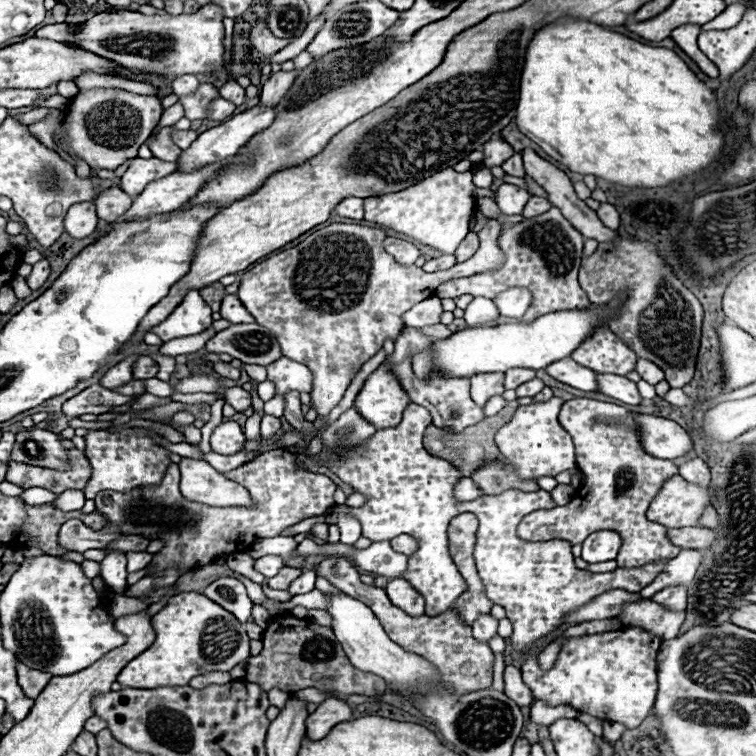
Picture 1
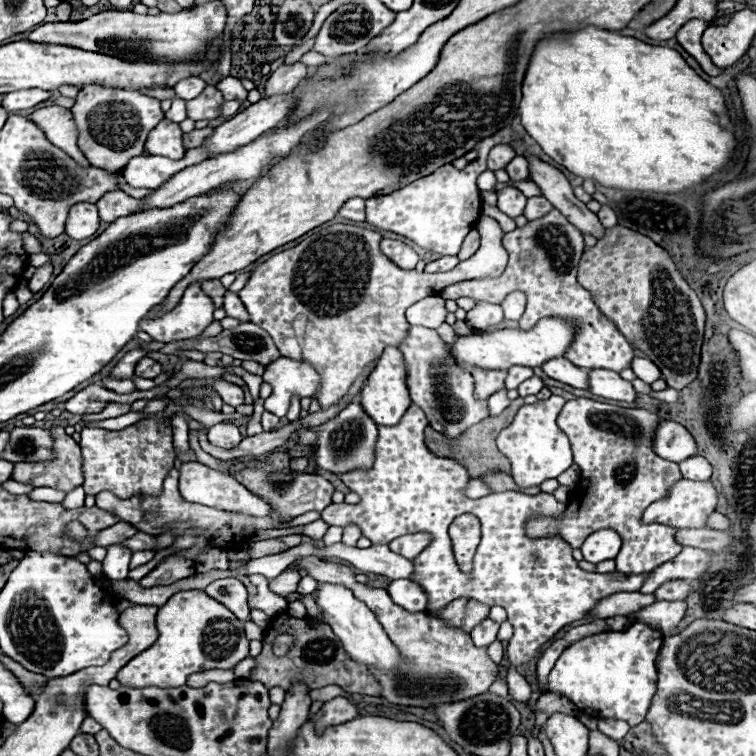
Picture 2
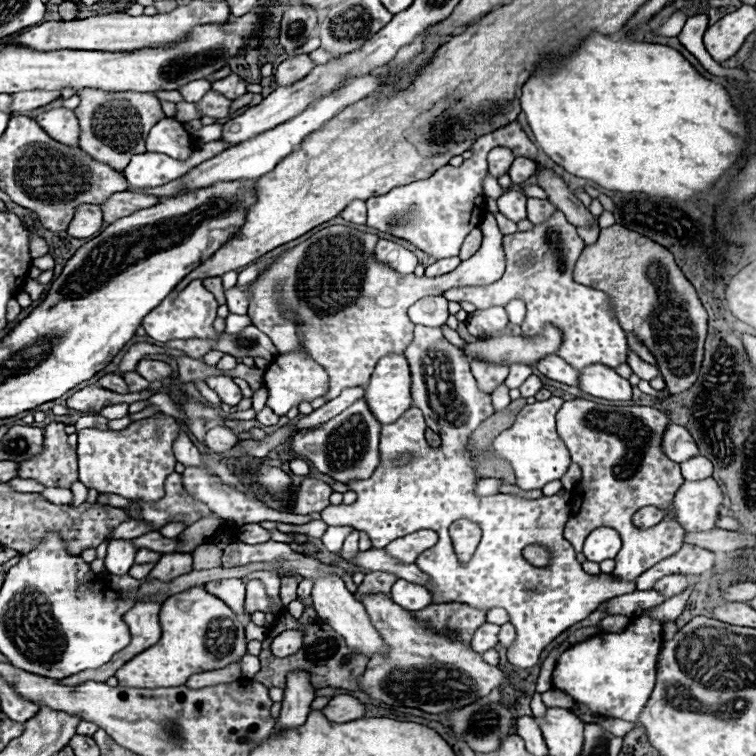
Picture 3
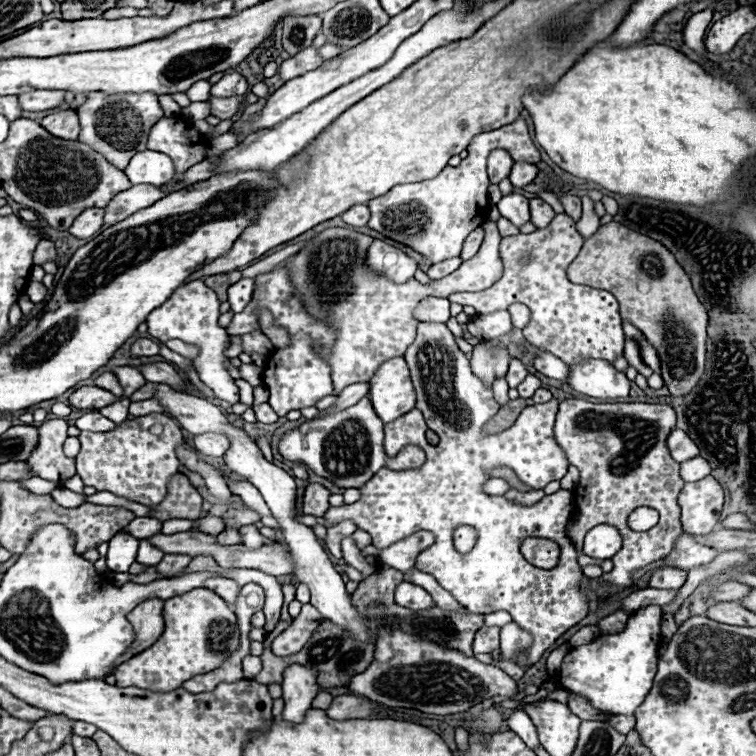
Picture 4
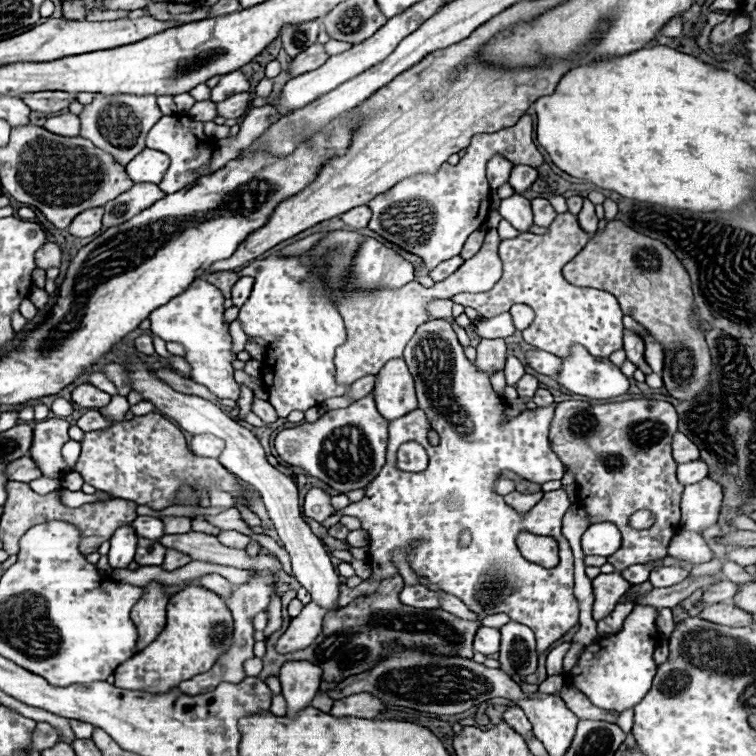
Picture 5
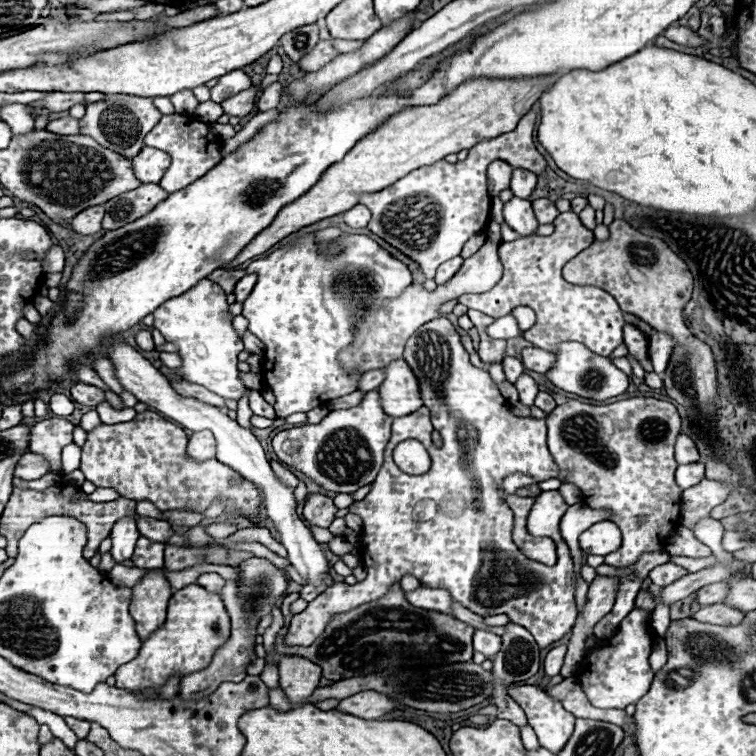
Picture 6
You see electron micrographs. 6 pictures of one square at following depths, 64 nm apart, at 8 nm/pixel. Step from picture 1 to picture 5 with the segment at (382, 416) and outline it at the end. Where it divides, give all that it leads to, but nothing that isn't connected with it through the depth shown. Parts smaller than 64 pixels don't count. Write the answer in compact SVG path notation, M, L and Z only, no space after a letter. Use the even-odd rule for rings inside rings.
M394 358L384 364L384 368L378 372L378 382L372 394L378 412L386 420L400 418L418 408L414 378L402 358Z

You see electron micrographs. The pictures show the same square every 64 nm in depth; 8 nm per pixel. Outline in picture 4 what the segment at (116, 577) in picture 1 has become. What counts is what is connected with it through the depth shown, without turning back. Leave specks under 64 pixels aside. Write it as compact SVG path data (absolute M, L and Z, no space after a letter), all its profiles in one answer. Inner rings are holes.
M118 532L112 540L110 540L110 548L108 548L108 568L112 572L128 572L130 564L136 560L136 550L138 550L138 538L132 538L126 532Z

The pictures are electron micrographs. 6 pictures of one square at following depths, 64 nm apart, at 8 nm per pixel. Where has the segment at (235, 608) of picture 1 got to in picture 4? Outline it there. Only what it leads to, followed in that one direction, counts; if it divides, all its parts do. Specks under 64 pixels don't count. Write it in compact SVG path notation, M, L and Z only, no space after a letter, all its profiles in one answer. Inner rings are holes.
M222 576L208 578L208 580L204 582L204 586L206 586L208 590L214 590L214 592L216 592L220 598L224 598L230 606L232 606L232 602L236 602L236 594L240 592L240 586L238 586L234 580L222 578Z

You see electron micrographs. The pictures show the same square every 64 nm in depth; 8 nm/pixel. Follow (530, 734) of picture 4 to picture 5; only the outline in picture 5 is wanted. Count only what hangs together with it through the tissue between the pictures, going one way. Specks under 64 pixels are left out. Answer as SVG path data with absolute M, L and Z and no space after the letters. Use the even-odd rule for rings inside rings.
M514 704L508 706L508 710L504 710L502 718L504 718L518 734L522 734L522 736L526 736L526 734L532 730L532 726L530 726L528 718L524 716L524 712L522 712L518 706L514 706Z

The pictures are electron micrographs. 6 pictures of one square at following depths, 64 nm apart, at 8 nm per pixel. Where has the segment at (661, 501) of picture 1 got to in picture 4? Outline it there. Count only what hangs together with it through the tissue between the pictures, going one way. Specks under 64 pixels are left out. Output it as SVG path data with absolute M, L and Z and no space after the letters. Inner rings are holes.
M708 476L700 482L690 482L682 488L678 504L684 518L716 518L716 512L722 510L724 502L722 486L716 478ZM706 502L706 504L704 504ZM636 508L628 518L632 530L650 530L652 526L656 526L656 522L658 522L658 512L652 508Z

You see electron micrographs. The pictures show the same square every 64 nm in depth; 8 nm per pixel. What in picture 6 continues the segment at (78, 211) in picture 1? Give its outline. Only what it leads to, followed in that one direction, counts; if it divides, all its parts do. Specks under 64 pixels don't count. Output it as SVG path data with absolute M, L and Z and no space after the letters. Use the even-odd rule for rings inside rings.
M90 206L88 210L76 214L76 218L72 218L72 228L74 232L82 234L82 236L90 236L96 234L98 230L102 230L102 216L104 216L104 206Z

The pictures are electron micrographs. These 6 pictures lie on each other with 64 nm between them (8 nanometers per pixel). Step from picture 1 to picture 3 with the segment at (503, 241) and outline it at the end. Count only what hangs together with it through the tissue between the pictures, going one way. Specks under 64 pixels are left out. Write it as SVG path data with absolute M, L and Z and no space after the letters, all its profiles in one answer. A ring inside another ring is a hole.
M554 212L544 224L534 226L530 232L516 232L504 236L504 254L506 254L506 272L504 276L482 288L464 288L448 290L444 298L450 302L470 302L478 310L492 306L506 306L510 300L518 298L526 302L526 322L522 324L524 336L538 336L546 324L556 326L562 332L562 346L556 350L556 356L564 358L576 370L588 364L606 364L616 368L626 362L628 344L624 330L620 328L612 306L610 296L576 284L572 280L572 268L576 258L584 250L584 242L562 212Z

